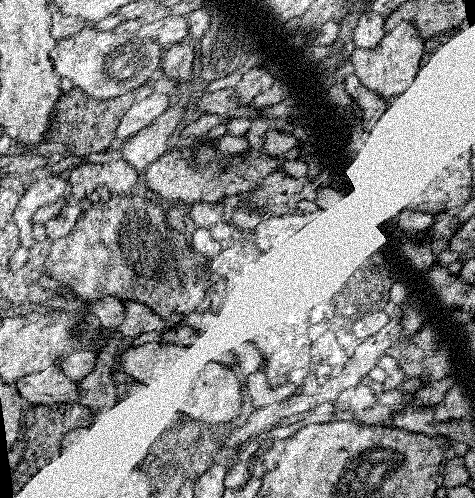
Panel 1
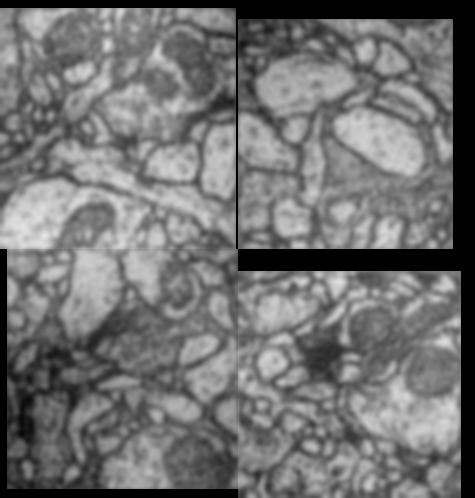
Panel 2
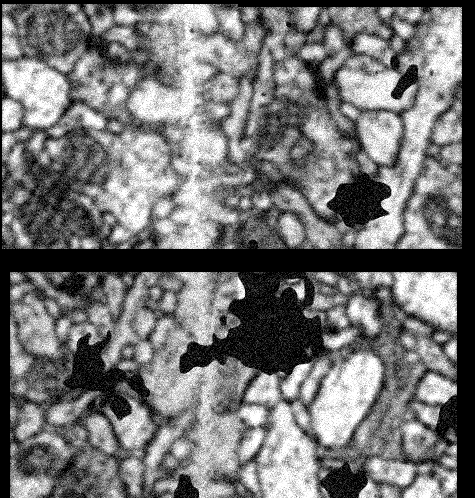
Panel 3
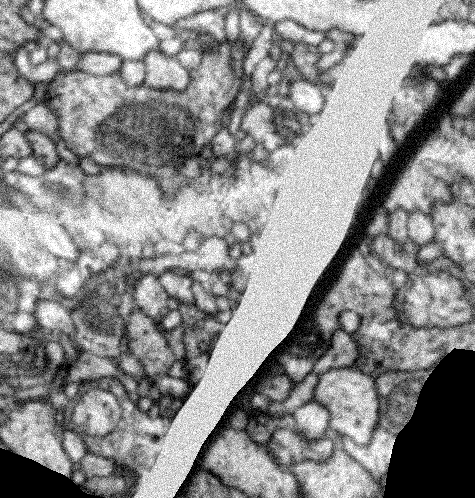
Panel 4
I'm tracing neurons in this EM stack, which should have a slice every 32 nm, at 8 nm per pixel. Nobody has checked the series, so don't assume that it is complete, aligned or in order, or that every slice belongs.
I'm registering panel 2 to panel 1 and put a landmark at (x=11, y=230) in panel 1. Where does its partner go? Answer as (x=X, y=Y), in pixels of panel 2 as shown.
(x=63, y=441)

